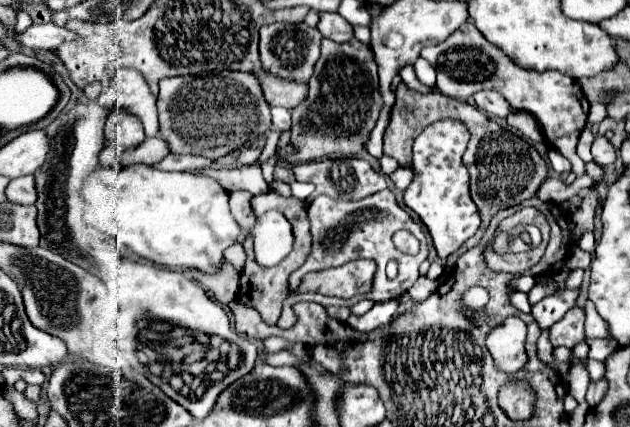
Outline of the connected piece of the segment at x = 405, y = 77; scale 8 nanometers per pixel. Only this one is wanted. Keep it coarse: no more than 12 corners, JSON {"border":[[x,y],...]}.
{"border":[[412,65],[400,71],[404,81],[412,91],[422,95],[432,93],[418,81]]}

